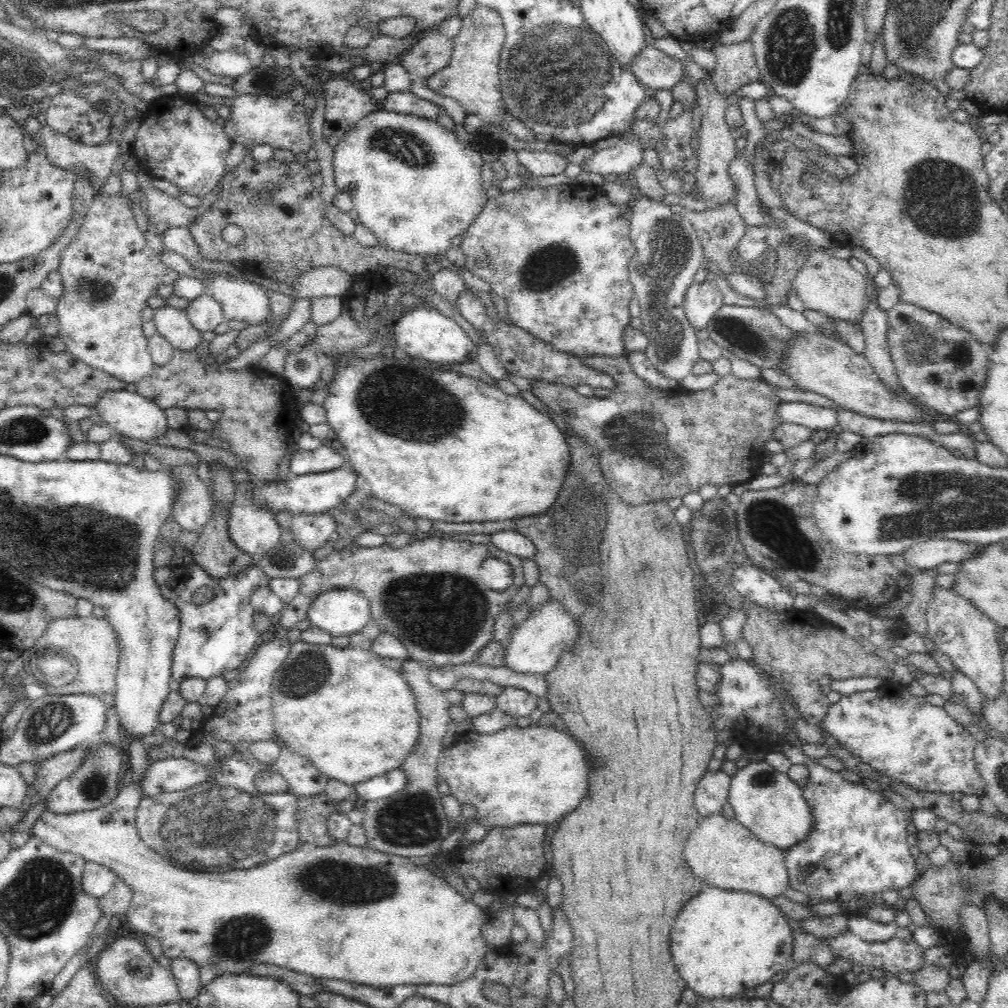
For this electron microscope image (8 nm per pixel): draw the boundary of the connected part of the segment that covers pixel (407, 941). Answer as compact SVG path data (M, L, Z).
M132 737L125 742L128 764L131 764L132 768L134 768L135 775L130 785L119 787L119 793L108 804L94 810L70 814L54 814L47 809L40 816L40 820L32 826L31 832L34 837L43 840L46 844L58 850L77 854L85 862L94 862L104 866L107 870L112 870L116 875L116 880L124 881L132 889L132 900L130 900L128 910L124 913L127 917L127 924L134 930L146 933L158 940L162 954L168 958L184 957L192 960L199 967L213 966L216 969L216 976L248 973L254 965L270 964L300 974L304 973L315 979L328 978L380 988L398 985L453 985L472 976L474 970L478 968L480 960L484 958L484 954L490 952L480 933L480 926L484 922L488 922L488 918L490 918L489 914L486 916L485 909L471 900L465 900L452 886L448 885L445 879L425 870L410 858L378 852L368 846L352 846L346 841L342 841L328 846L301 847L288 852L288 854L282 854L282 856L278 856L266 864L254 866L250 869L230 870L230 872L197 872L183 870L174 866L168 859L154 852L139 837L136 830L136 808L138 808L141 799L138 780L140 780L140 774L144 774L144 768L148 766L148 762L151 760L148 758L148 751L146 751L146 746L142 742L143 738Z

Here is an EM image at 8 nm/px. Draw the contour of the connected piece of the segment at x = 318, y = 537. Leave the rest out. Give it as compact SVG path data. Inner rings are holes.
M330 513L294 515L291 516L289 529L293 540L312 553L328 542L330 535L337 529L336 525L337 522Z

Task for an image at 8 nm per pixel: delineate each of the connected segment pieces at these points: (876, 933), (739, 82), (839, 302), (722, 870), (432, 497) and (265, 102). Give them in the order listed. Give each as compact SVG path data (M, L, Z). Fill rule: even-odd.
M849 912L848 929L864 942L886 942L895 936L898 926L895 921L882 924L870 920L866 914Z
M751 38L730 46L713 45L713 53L717 63L711 73L712 85L726 98L730 98L740 86L760 80L760 69Z
M782 236L781 241L791 248L803 248L803 252L807 252L806 261L792 282L798 300L806 309L818 310L838 320L852 321L862 317L866 300L871 295L870 283L848 261L835 258L827 250L809 244L804 237Z
M718 813L700 819L684 842L684 856L692 872L708 886L744 891L768 900L784 895L789 888L784 849L762 842L734 817L728 819Z
M390 352L374 355L371 359L330 356L324 359L324 363L328 362L332 362L335 370L327 385L328 396L321 405L325 410L325 422L330 425L330 429L335 434L335 444L342 446L355 472L360 474L370 486L370 492L374 498L399 506L408 515L416 518L427 518L429 522L455 523L508 520L516 516L544 514L554 504L560 492L562 480L566 476L566 468L570 466L570 449L568 449L568 443L564 441L560 428L542 411L538 411L528 404L528 401L524 401L520 395L506 394L490 382L484 383L455 371L442 371L431 367L424 368L424 366L418 368L412 362L394 357Z
M241 94L228 98L215 97L215 105L230 109L230 118L226 120L227 138L232 143L243 145L249 150L259 145L269 145L272 148L291 151L292 153L306 153L314 142L310 139L309 120L306 118L304 106L294 103L290 95L268 97L264 95Z

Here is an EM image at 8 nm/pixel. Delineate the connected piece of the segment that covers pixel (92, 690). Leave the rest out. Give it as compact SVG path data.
M91 615L88 618L55 619L48 624L46 631L34 645L38 648L54 646L54 648L58 648L58 652L64 650L78 664L78 674L69 684L62 686L59 683L45 681L42 688L46 690L47 694L93 694L108 707L115 704L116 675L119 670L119 646L116 631L105 618L97 618Z

